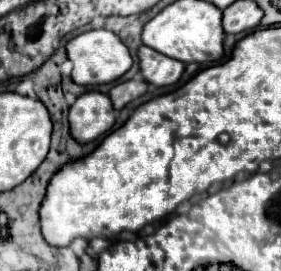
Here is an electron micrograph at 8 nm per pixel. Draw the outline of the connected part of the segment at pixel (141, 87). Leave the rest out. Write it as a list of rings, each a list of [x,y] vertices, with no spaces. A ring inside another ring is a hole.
[[[130,79],[130,81],[124,81],[124,83],[114,85],[114,87],[110,89],[110,93],[108,93],[108,95],[110,95],[112,103],[114,103],[114,109],[116,109],[116,111],[120,111],[126,103],[130,103],[130,101],[138,99],[140,95],[144,95],[144,93],[146,93],[146,89],[148,89],[148,85],[146,85],[146,81],[144,81],[144,79],[140,79],[140,81]]]

